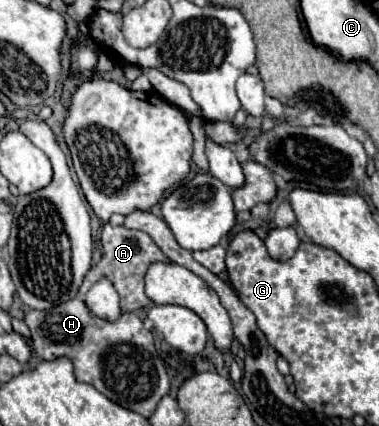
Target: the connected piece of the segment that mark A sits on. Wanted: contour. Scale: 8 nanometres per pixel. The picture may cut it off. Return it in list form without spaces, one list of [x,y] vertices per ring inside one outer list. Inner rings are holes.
[[[105,224],[103,226],[103,234],[101,234],[101,242],[103,242],[103,258],[93,268],[93,272],[89,272],[83,278],[83,284],[81,284],[79,292],[77,292],[77,296],[81,298],[93,282],[97,282],[101,276],[107,276],[113,282],[113,286],[119,292],[119,296],[121,296],[121,310],[123,312],[133,312],[133,310],[151,306],[151,300],[145,294],[147,268],[151,264],[155,264],[155,262],[169,262],[169,258],[159,250],[159,246],[151,240],[149,234],[133,232],[133,230],[127,230],[125,226],[113,228],[111,224]]]

